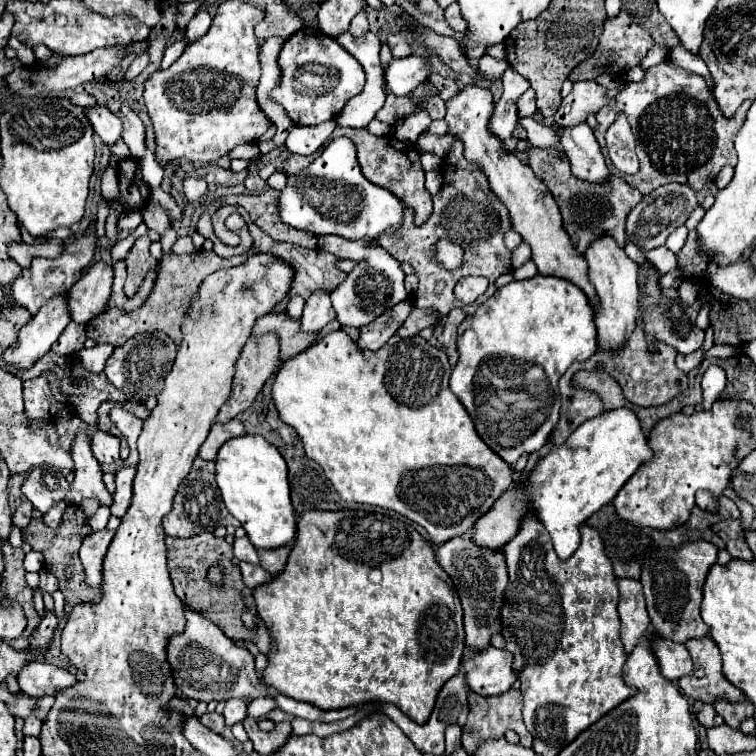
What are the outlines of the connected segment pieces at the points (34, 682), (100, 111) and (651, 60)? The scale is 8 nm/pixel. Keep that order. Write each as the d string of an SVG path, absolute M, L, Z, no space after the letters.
M47 661L29 663L17 677L21 691L33 693L33 697L55 695L77 683L77 677L63 667L51 665Z
M97 105L97 107L89 107L85 109L89 113L89 121L93 125L93 131L103 139L103 143L107 145L115 145L121 139L121 131L123 131L123 123L117 115L113 115L107 107Z
M655 45L655 47L647 53L647 59L641 63L641 67L643 67L643 69L649 69L649 67L653 67L653 65L659 65L659 63L667 61L667 57L669 57L669 49L667 49L667 45L665 45L665 47Z

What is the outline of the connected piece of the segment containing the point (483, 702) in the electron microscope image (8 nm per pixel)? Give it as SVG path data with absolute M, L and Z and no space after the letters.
M511 689L511 691L507 691L503 695L497 695L497 697L481 697L481 695L473 693L473 701L471 701L471 709L469 709L469 715L467 715L467 723L463 727L463 747L465 747L465 751L467 753L475 753L481 741L487 741L487 739L497 741L509 729L513 729L521 737L521 745L523 747L533 747L533 735L523 725L521 707L523 707L523 695L517 689Z

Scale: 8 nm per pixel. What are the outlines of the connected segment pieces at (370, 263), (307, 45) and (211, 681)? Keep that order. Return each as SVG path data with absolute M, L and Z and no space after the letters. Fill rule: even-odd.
M321 237L321 247L339 257L357 257L359 265L353 269L347 279L331 291L331 303L337 313L337 321L347 327L365 327L375 321L377 315L385 313L393 305L407 299L407 291L403 285L405 273L399 267L399 261L393 259L385 249L381 249L373 241L345 241L341 237Z
M303 27L293 33L279 53L283 77L271 97L279 101L295 125L319 125L339 115L345 103L363 91L365 71L351 53L319 29Z
M185 605L185 619L187 619L185 629L181 633L171 635L167 641L167 661L171 665L173 681L179 695L183 695L187 701L205 701L205 703L227 701L231 697L257 699L261 695L267 695L265 687L259 683L259 677L255 673L255 659L247 649L239 649L217 623L209 621L189 605ZM187 615L195 617L187 619ZM191 681L200 683L191 685Z

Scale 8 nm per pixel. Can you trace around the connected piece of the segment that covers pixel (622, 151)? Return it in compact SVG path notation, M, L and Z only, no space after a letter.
M617 113L615 123L607 131L607 149L609 149L609 157L613 165L621 173L635 175L639 171L639 161L635 153L635 137L625 113Z

